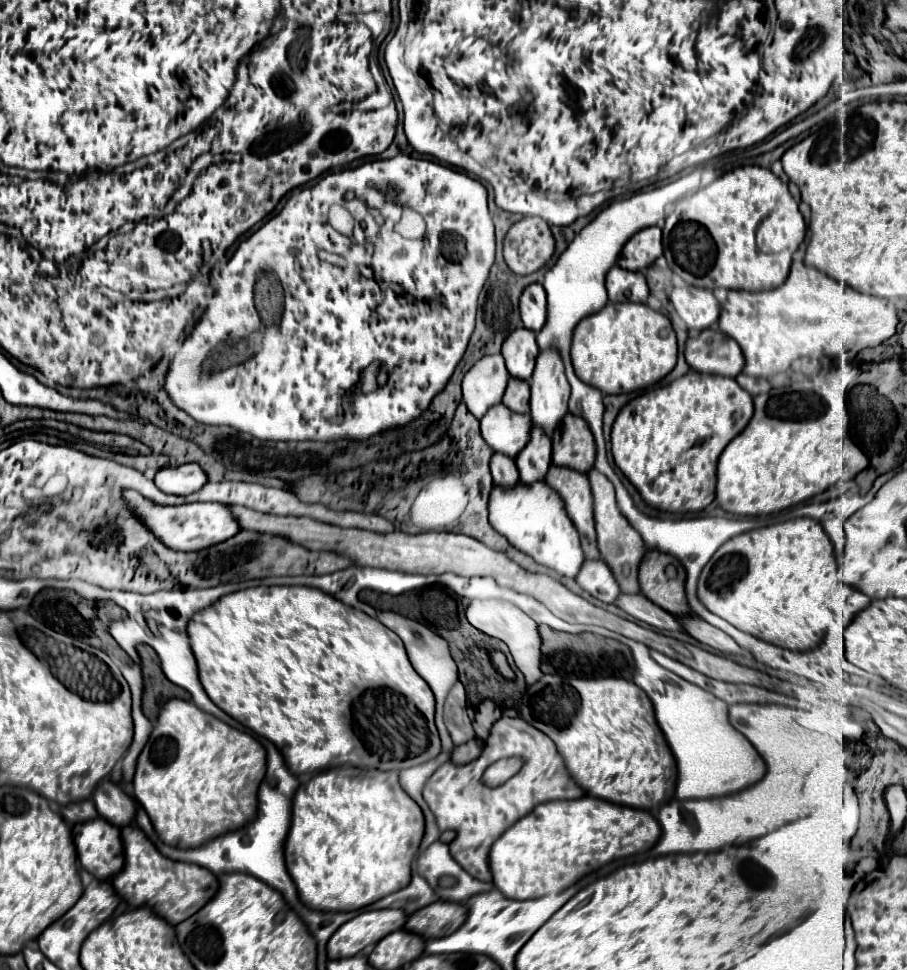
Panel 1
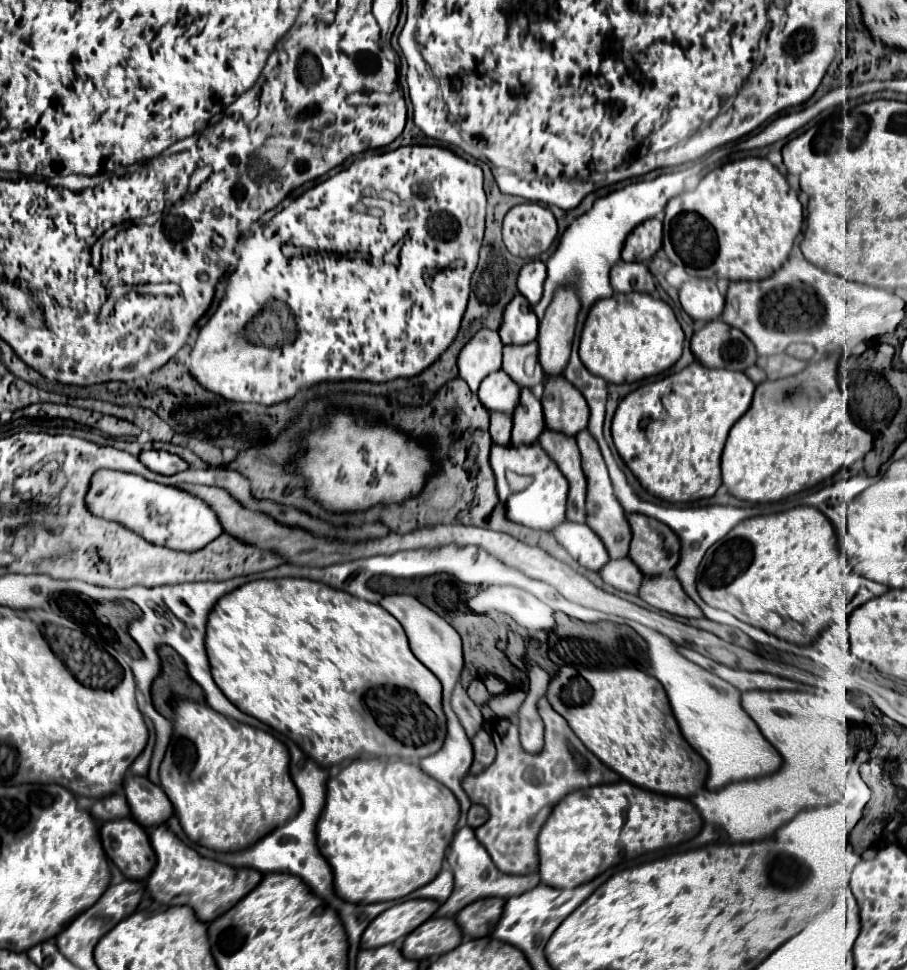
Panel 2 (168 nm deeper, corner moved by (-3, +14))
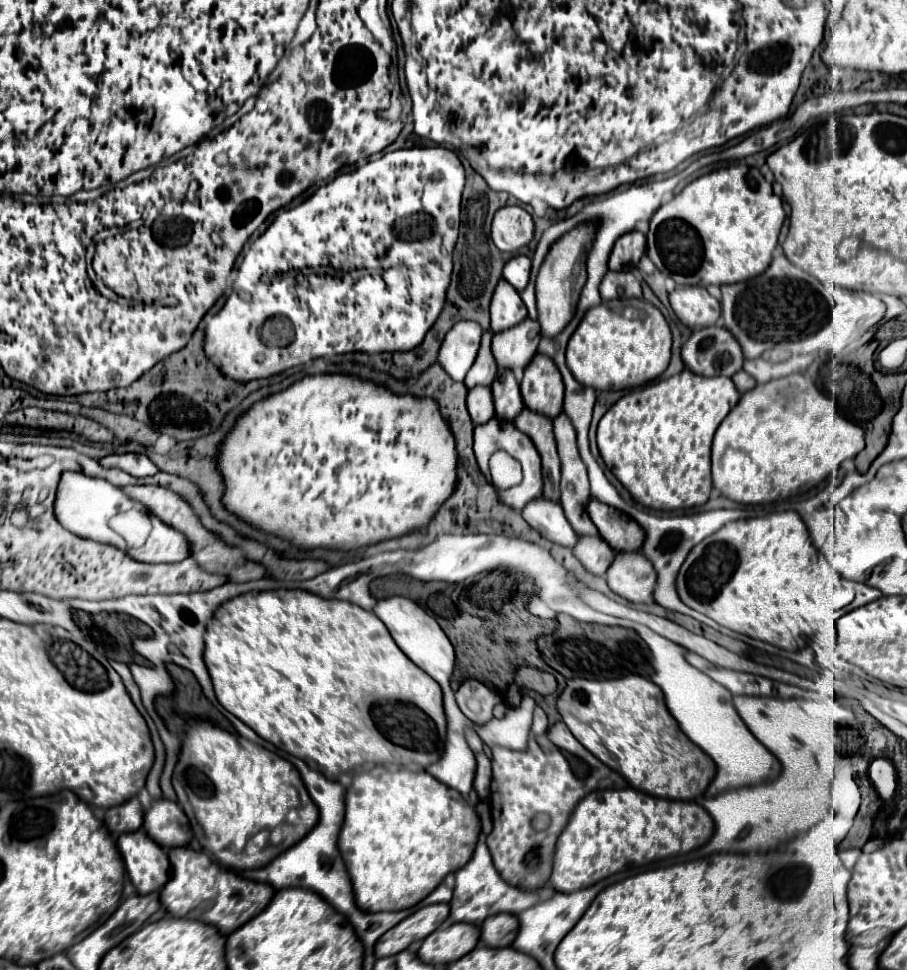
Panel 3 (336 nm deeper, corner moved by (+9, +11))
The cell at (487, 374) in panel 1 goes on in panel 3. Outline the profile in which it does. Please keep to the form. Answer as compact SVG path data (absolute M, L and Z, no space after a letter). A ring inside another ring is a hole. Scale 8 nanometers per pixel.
M461 321L449 329L445 341L441 343L437 361L449 373L451 379L463 381L467 371L471 369L481 341L481 325L473 321Z

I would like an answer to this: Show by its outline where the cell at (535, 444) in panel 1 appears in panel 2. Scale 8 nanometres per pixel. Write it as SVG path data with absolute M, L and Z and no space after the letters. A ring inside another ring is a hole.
M521 390L521 402L513 414L513 446L533 446L545 430L545 418L541 402L533 396L531 390Z

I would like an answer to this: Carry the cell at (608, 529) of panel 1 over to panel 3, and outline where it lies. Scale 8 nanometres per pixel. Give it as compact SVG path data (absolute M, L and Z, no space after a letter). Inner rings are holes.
M559 413L553 419L553 433L555 433L555 441L557 441L557 451L559 451L559 459L561 459L561 507L565 511L565 517L569 521L569 525L581 533L581 535L597 535L597 527L591 523L589 515L587 515L587 503L591 497L589 491L589 477L587 477L587 469L579 457L577 451L577 443L575 443L575 429L569 421L569 417L565 417L565 413Z

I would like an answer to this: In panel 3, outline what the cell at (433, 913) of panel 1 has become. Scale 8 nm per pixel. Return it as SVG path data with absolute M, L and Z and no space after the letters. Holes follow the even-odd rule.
M499 913L481 923L481 943L487 947L511 947L519 931L515 915Z

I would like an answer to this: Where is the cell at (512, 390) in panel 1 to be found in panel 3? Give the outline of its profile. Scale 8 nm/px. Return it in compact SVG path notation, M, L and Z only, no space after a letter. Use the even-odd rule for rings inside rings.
M525 319L521 325L513 329L505 329L493 335L493 355L499 367L515 369L525 367L533 355L537 353L537 345L541 339L541 329L537 329L535 319Z

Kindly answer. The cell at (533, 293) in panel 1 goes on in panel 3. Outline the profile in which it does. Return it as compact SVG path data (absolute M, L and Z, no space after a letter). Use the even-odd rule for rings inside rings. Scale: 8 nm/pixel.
M515 255L505 263L503 279L507 279L517 291L523 291L527 287L531 273L531 259L527 255Z

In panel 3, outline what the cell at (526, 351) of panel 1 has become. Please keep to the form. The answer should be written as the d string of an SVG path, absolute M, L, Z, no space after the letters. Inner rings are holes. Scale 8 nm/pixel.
M505 279L497 283L497 289L491 299L491 331L499 333L527 317L527 307L521 301L519 293Z

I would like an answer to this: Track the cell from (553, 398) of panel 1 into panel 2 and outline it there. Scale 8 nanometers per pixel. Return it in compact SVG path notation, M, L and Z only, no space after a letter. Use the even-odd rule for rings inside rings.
M569 288L557 290L553 302L545 312L545 318L539 324L539 336L537 336L539 364L543 368L545 378L561 376L569 362L577 312L579 302L573 290Z

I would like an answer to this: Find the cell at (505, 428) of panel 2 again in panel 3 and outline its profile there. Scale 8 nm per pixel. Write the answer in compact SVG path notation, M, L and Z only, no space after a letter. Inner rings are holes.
M481 385L477 389L467 389L467 411L475 425L487 423L495 415L491 389L485 389Z

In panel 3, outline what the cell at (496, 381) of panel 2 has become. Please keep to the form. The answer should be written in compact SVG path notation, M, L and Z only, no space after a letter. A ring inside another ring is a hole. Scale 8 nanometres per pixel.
M483 331L481 349L477 353L477 361L473 363L473 369L469 369L469 373L465 377L465 385L467 387L475 387L475 385L491 387L491 383L495 381L497 363L493 361L493 353L491 353L491 337L493 337L493 333Z

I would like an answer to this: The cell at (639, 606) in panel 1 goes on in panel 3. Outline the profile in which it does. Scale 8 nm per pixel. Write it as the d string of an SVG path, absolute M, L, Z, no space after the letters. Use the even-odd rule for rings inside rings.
M577 535L577 545L573 545L573 555L595 575L605 575L607 567L613 563L613 549L605 539Z

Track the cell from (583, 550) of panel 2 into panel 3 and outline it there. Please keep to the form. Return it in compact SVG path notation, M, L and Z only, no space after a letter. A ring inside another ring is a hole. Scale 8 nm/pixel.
M541 495L537 497L537 501L529 501L529 505L525 505L523 517L535 531L551 539L553 543L559 543L563 547L573 547L577 541L577 533L571 529L557 501L549 501Z

